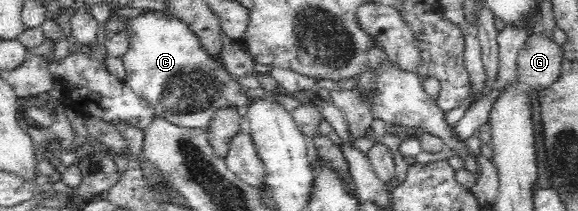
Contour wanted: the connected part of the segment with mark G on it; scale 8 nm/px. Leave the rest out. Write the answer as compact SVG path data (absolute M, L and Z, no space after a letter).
M535 33L520 48L516 58L517 78L537 91L558 79L562 50L556 41L543 33Z

